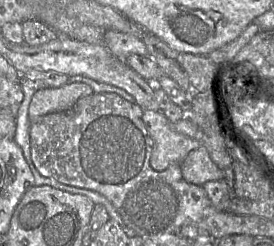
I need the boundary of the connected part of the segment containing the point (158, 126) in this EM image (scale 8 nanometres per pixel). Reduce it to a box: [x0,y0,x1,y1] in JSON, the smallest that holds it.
[142,110,201,171]

